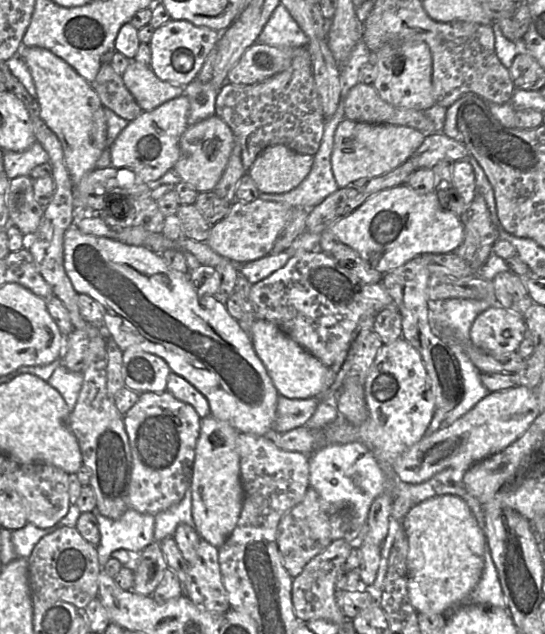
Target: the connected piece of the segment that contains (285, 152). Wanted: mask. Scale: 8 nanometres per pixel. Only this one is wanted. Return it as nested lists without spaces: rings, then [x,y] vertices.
[[[273,145],[258,155],[247,174],[260,193],[281,194],[296,188],[307,177],[313,161],[312,155]]]

